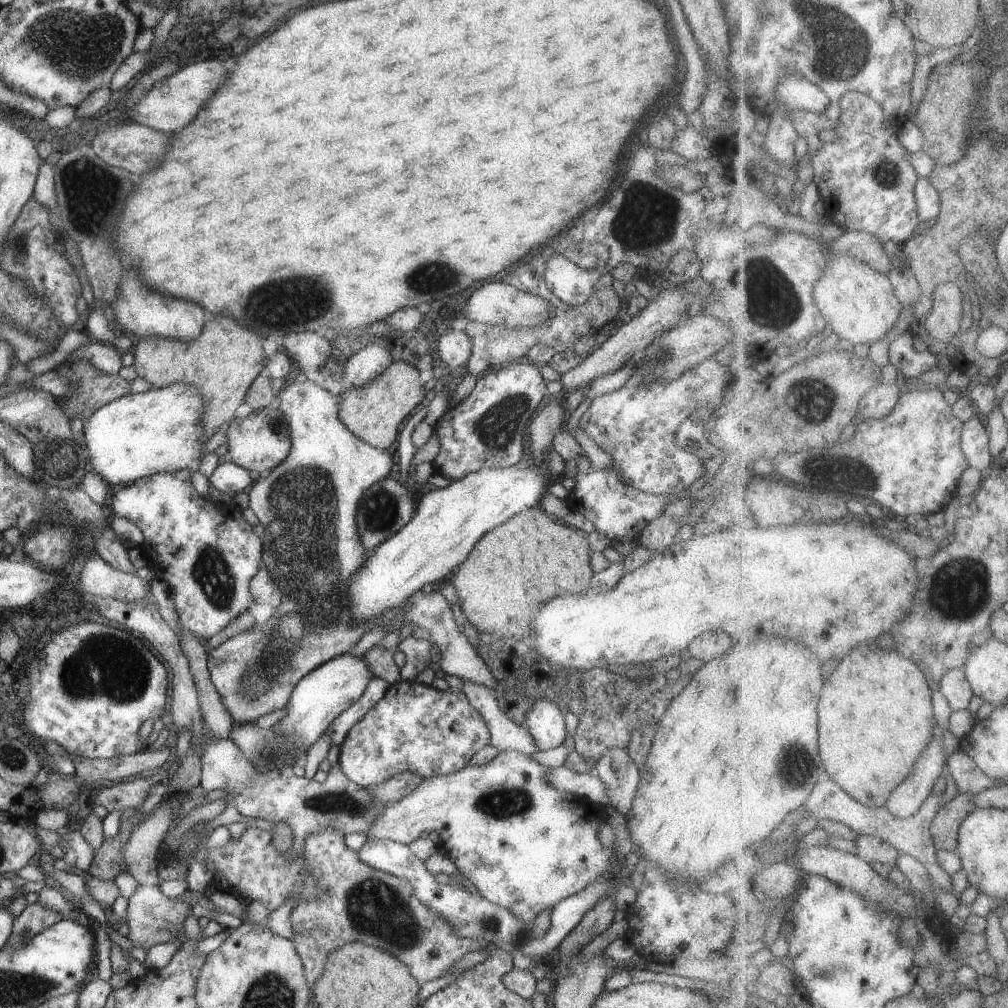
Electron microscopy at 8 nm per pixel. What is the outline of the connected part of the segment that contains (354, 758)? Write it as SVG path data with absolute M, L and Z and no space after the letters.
M399 678L389 685L386 694L346 734L344 742L335 750L341 771L358 786L372 789L390 777L404 771L421 774L424 778L449 775L466 767L470 759L491 744L488 725L477 710L472 708L462 691L441 691Z

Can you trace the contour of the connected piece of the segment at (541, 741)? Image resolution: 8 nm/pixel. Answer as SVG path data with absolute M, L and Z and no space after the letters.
M542 699L527 712L524 727L533 736L539 750L548 750L564 743L567 733L564 718L559 706Z

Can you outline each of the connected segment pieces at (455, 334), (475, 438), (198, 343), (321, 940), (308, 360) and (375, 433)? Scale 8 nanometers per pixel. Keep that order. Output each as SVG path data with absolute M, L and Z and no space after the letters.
M449 328L438 340L438 356L450 368L458 368L462 364L467 364L471 348L472 340L465 331L453 331Z
M524 359L510 368L481 375L467 400L446 411L436 425L440 450L432 461L435 472L458 480L479 469L518 464L524 457L524 430L548 394L540 370L541 366Z
M218 314L212 320L205 322L202 332L199 332L195 339L189 341L158 335L143 338L136 344L134 365L137 375L145 379L146 382L150 382L154 389L164 388L174 383L186 383L194 385L201 392L205 400L202 424L205 432L204 440L207 441L219 426L235 417L236 408L245 402L250 385L256 380L256 377L260 376L260 371L266 366L263 341L264 338L258 334L258 331L254 332L254 330L246 328L234 316Z
M324 827L318 834L310 835L307 838L303 850L305 871L309 873L319 891L313 899L303 900L295 905L291 911L290 920L295 934L292 942L301 956L311 992L313 992L317 980L323 975L329 955L340 947L344 947L345 944L354 941L389 952L409 968L410 974L420 984L445 976L454 962L460 960L464 954L489 945L489 942L484 939L461 937L448 919L437 915L421 900L418 900L413 884L406 877L391 875L364 864L357 857L356 851L344 845L344 839L345 837L339 831Z
M304 331L286 333L283 336L282 349L296 362L300 372L318 369L324 366L331 354L331 343L322 335L322 332Z
M392 361L374 380L362 388L342 390L340 420L360 440L377 449L392 450L402 422L419 408L424 400L420 370L404 361Z

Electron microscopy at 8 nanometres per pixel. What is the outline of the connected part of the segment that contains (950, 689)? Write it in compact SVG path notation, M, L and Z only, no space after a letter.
M954 669L945 676L941 692L946 696L953 711L970 708L974 700L975 688L965 669Z

